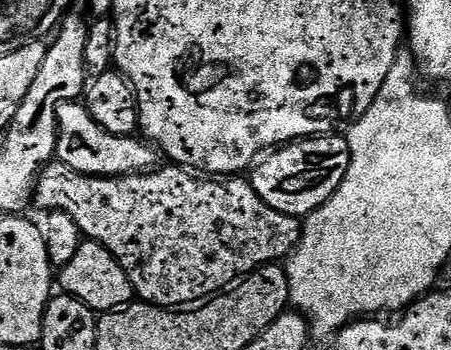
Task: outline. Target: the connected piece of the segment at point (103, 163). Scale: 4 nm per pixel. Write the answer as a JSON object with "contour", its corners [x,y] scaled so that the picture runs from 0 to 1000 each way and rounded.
{"contour":[[[182,289],[135,297],[126,309],[126,354],[131,397],[122,437],[129,460],[171,491],[200,497],[204,509],[259,509],[268,497],[313,497],[333,489],[346,471],[346,431],[324,403],[299,389],[271,394],[233,377],[233,366],[224,366],[224,354],[206,343]]]}

